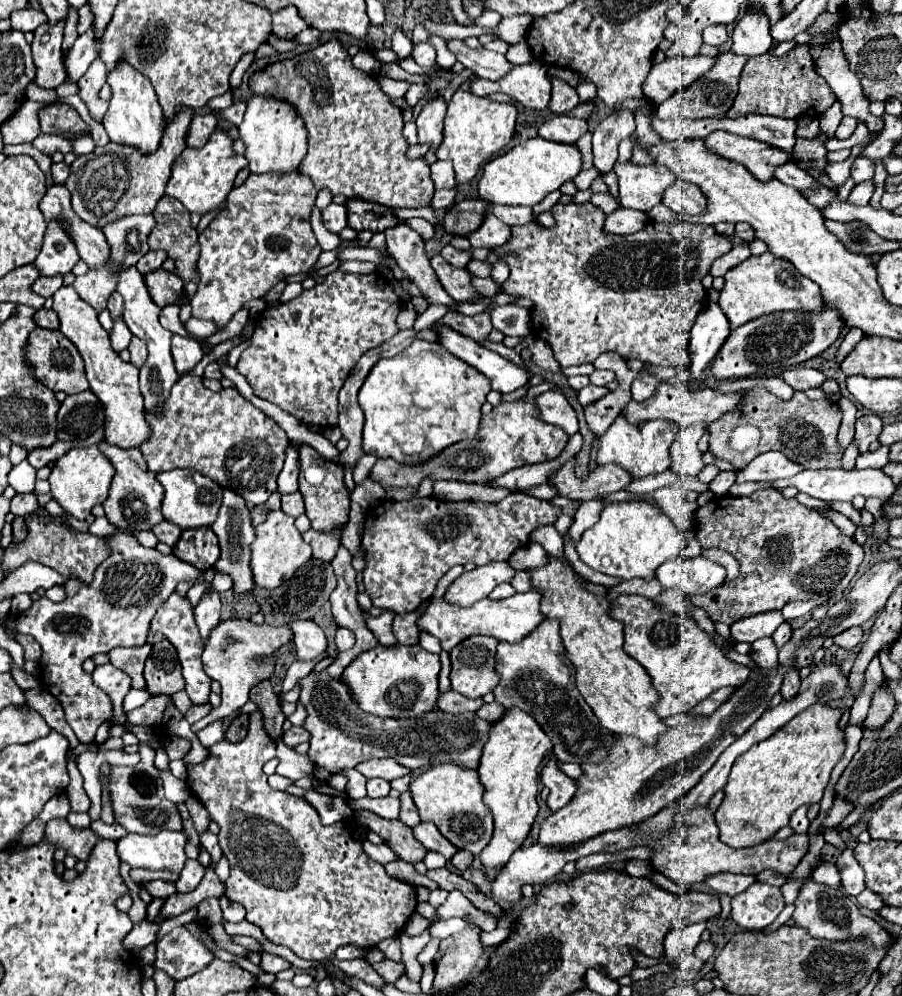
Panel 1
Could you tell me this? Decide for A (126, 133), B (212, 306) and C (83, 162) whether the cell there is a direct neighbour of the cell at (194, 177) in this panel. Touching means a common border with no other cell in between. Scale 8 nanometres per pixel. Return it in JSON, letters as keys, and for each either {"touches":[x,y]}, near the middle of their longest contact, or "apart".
{"A":"apart","B":{"touches":[228,193]},"C":{"touches":[172,169]}}

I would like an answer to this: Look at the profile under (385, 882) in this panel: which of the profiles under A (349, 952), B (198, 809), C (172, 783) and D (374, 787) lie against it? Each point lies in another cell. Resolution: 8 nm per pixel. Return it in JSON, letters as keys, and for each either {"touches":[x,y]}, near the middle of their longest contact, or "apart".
{"A":{"touches":[349,944]},"B":{"touches":[203,805]},"C":{"touches":[188,787]},"D":"apart"}

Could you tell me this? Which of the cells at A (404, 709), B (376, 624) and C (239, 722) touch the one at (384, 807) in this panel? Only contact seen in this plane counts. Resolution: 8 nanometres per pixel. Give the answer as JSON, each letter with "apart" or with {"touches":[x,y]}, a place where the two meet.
{"A":"apart","B":"apart","C":"apart"}

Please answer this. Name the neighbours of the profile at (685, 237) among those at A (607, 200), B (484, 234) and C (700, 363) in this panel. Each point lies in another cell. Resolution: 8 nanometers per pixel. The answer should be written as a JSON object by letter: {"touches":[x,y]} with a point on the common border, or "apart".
{"A":{"touches":[599,208]},"B":{"touches":[506,241]},"C":{"touches":[689,335]}}

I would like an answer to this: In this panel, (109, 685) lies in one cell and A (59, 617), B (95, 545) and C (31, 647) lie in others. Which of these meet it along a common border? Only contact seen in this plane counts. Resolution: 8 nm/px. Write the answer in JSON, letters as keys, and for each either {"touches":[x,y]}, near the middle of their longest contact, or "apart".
{"A":{"touches":[104,692]},"B":"apart","C":"apart"}

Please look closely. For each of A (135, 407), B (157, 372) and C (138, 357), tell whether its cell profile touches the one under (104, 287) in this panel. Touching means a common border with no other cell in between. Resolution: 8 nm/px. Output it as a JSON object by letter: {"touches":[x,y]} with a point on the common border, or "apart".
{"A":{"touches":[84,299]},"B":{"touches":[114,279]},"C":"apart"}

